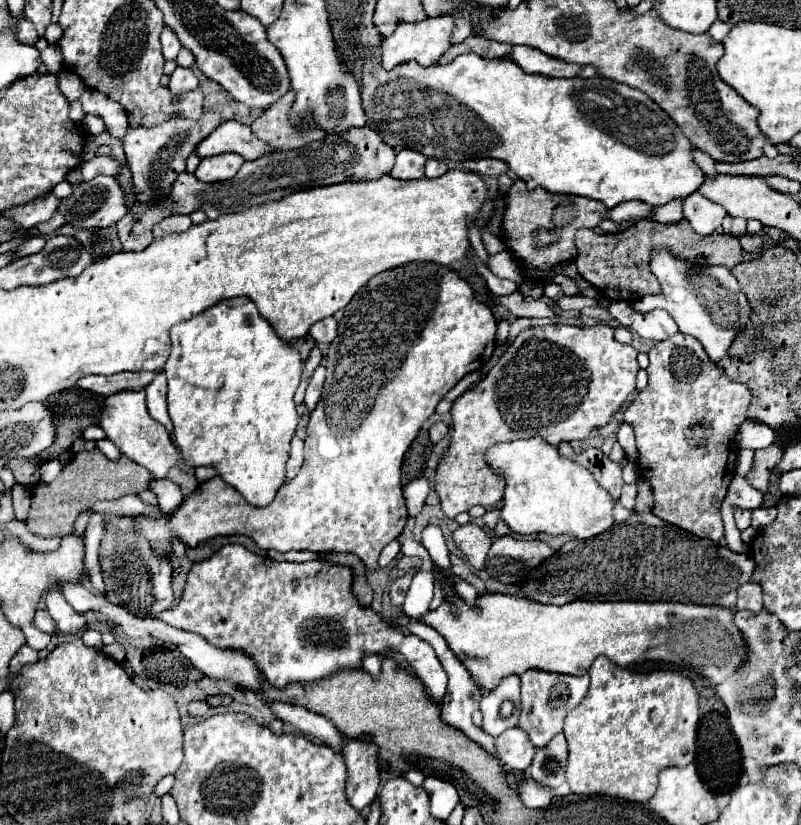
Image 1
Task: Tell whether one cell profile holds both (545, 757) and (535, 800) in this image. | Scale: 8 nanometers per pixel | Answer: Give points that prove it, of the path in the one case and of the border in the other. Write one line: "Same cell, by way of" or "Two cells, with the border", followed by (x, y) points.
Two cells, with the border (524, 774), (528, 774), (530, 777), (532, 777), (532, 779), (534, 779), (534, 781), (539, 786), (552, 790)

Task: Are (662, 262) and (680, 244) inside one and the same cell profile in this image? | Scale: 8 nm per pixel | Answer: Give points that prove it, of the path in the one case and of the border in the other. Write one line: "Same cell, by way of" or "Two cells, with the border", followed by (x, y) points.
Two cells, with the border (660, 290), (658, 278), (655, 278), (650, 267), (651, 256), (654, 251), (660, 249), (671, 251), (678, 259), (699, 265)

